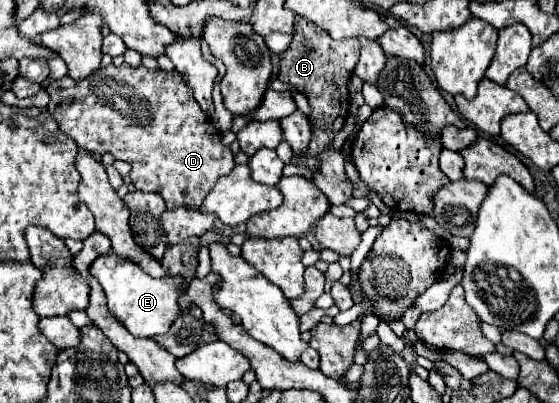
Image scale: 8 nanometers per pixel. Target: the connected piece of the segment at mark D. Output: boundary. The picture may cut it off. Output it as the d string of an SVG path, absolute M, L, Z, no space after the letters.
M110 64L106 68L98 68L96 74L80 82L70 76L54 80L46 90L50 94L48 110L64 134L74 138L80 148L100 154L110 152L116 160L132 164L130 178L134 186L142 192L160 192L166 200L168 210L178 206L198 208L216 180L236 166L230 148L220 142L220 130L216 130L212 118L200 108L192 96L192 88L184 82L178 70L148 70L144 64L122 64L116 68Z

